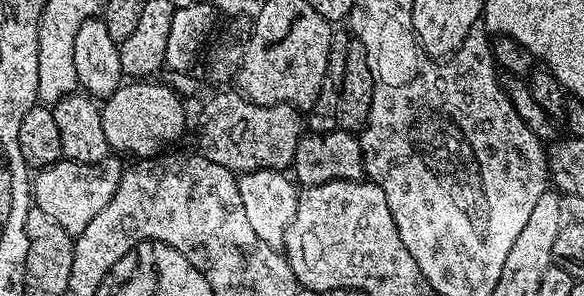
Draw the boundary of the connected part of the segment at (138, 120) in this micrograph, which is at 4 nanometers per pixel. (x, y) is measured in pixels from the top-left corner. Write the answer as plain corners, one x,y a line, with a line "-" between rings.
140,79
135,83
121,84
103,102
100,110
102,131
106,131
109,150
120,155
133,153
133,158
147,159
167,150
171,141
183,135
184,101
181,95
166,84
155,85
154,82

